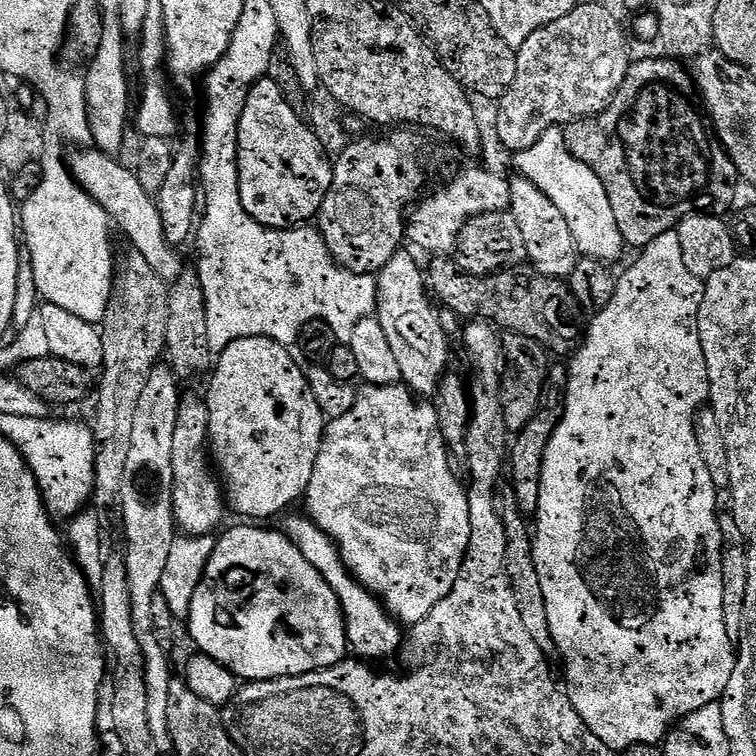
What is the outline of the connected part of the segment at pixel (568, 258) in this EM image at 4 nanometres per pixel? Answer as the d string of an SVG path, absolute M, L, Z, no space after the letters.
M517 175L515 179L511 181L512 207L510 210L514 218L518 218L518 226L522 226L522 238L526 238L528 260L534 265L535 271L544 276L571 277L582 255L575 242L574 233L566 222L566 216L534 182L523 175Z

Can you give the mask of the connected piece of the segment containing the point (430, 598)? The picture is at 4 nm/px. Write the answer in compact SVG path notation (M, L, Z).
M403 383L369 384L367 386L361 387L359 389L356 401L354 402L353 408L348 413L342 414L336 419L329 419L327 421L324 430L324 445L320 447L318 462L314 466L314 474L310 478L310 486L308 487L308 491L306 493L306 501L308 500L308 508L306 508L307 515L311 516L312 521L314 521L316 525L323 530L323 532L327 533L328 536L332 537L332 539L336 541L340 549L340 557L342 557L344 560L344 567L347 568L353 576L355 576L357 582L362 585L363 588L368 589L373 596L377 597L380 603L387 607L389 613L391 613L391 615L395 617L395 619L399 621L401 625L404 626L411 626L413 624L417 624L418 622L422 622L430 614L430 612L434 610L434 608L438 606L440 602L442 602L444 598L451 594L451 592L454 590L454 586L458 582L458 578L460 577L460 571L464 566L464 560L468 557L468 547L472 545L472 526L470 524L472 510L470 492L466 487L466 484L463 484L463 482L456 477L456 472L454 469L452 469L452 460L450 457L448 457L448 455L450 455L450 449L448 444L445 442L444 435L440 429L440 413L438 411L437 405L435 403L428 403L432 402L421 402L414 395L412 389L405 386Z

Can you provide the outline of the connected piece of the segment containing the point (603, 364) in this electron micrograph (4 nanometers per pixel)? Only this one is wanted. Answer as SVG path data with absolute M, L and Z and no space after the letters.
M673 230L662 234L654 242L646 245L637 256L640 257L624 273L622 271L619 273L616 289L614 290L614 298L606 307L599 309L593 315L596 316L593 320L591 317L590 323L586 328L586 335L580 347L576 349L571 357L571 360L573 359L572 365L568 368L569 374L572 375L568 380L568 405L564 408L564 417L562 415L559 417L556 433L550 438L550 446L546 450L544 469L542 470L541 507L538 514L540 521L537 522L536 528L534 524L534 539L532 542L532 557L538 570L538 578L544 587L544 595L550 605L551 619L554 621L554 644L556 640L561 654L564 655L564 664L568 667L568 684L566 680L568 697L574 708L578 710L580 717L594 730L594 734L598 734L598 738L602 738L602 742L606 742L606 746L613 750L633 748L636 744L659 745L685 716L702 710L702 706L717 703L723 697L724 691L730 686L738 659L738 648L734 640L732 644L732 636L728 633L728 616L724 613L724 608L726 609L726 597L724 595L725 547L724 535L720 529L721 513L719 511L716 512L718 489L712 477L712 471L709 470L702 458L702 450L700 449L701 437L699 435L696 436L696 411L703 404L707 405L709 403L712 394L712 375L708 372L704 343L700 337L700 307L704 301L705 281L690 270L688 261L684 258L684 247L680 241L679 231Z

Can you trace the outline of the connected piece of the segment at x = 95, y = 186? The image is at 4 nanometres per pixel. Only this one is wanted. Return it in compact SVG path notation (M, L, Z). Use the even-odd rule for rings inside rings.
M95 146L73 152L76 153L70 156L72 177L108 211L109 221L128 235L134 251L146 258L151 269L163 280L171 282L181 276L186 271L186 264L180 261L176 253L179 251L168 240L166 226L162 226L157 197L142 188L137 173L131 167L128 169L126 165L119 164L115 155L101 152Z

